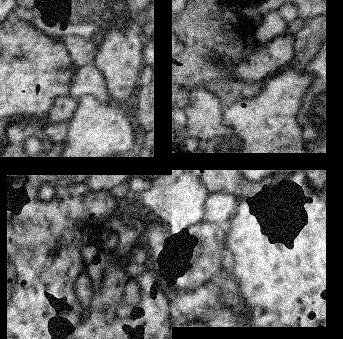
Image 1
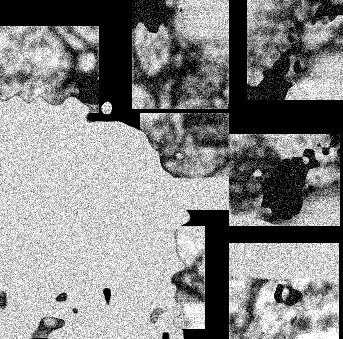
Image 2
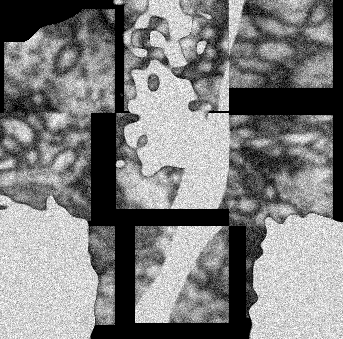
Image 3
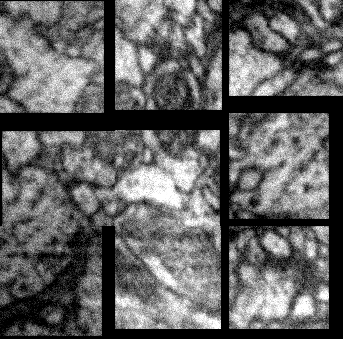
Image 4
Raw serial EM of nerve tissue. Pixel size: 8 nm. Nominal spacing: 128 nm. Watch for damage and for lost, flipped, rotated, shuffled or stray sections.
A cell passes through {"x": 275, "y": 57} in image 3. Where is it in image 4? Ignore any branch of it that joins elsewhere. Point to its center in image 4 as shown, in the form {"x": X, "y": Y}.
{"x": 284, "y": 24}

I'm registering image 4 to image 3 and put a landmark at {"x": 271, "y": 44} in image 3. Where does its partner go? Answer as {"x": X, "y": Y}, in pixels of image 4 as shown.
{"x": 289, "y": 36}

